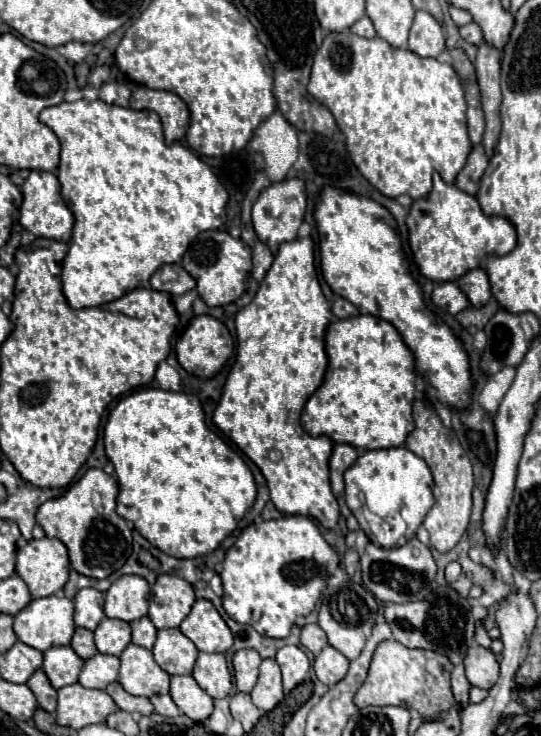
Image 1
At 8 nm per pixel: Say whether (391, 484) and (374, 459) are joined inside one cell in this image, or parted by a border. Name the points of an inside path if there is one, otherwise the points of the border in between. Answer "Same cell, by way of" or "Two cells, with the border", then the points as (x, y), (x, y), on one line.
Same cell, by way of (396, 483), (399, 471)

